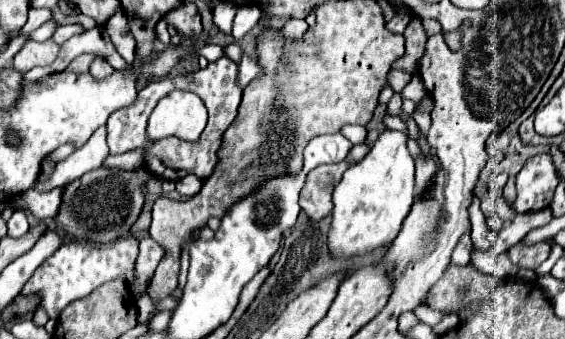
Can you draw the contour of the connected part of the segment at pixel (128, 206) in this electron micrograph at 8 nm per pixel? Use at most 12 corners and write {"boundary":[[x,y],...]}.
{"boundary":[[94,169],[68,183],[56,221],[108,245],[144,205],[144,169]]}

